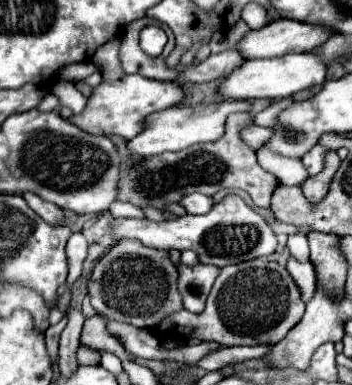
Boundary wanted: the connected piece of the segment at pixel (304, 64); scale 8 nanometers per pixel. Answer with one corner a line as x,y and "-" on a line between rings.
290,54
282,58
266,58
266,60
248,60
240,68
236,68
230,76
226,76
224,84
218,88
224,98
232,100
256,100
256,98
286,98
300,90
314,88
326,82
328,64
318,54

